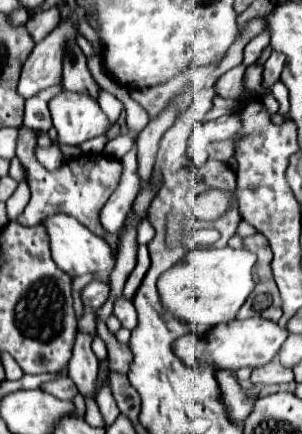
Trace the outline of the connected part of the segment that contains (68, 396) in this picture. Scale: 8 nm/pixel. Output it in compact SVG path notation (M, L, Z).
M56 378L54 382L46 382L40 386L44 392L54 394L60 400L72 400L78 394L78 388L70 378Z

